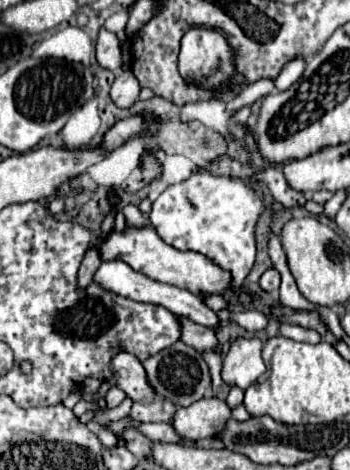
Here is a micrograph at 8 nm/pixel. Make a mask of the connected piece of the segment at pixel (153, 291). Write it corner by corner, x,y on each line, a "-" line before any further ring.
111,260
107,264
101,264
99,270
95,272
93,276
93,282
97,282
103,290
109,290
109,292
115,292
119,296
125,296
125,298
131,298
135,302
147,302
147,304
157,304
157,306
163,306
167,308
169,312
175,312
175,316
183,316
183,318
189,318
197,324
203,324
211,330
215,330
219,326
219,316
217,312
213,312
203,300
201,296
197,294
191,294
189,290
181,290
181,288
175,288
175,286
169,286
169,284
161,284
157,280
151,280
147,276
143,276
141,272
135,272
129,264
123,264
121,260

